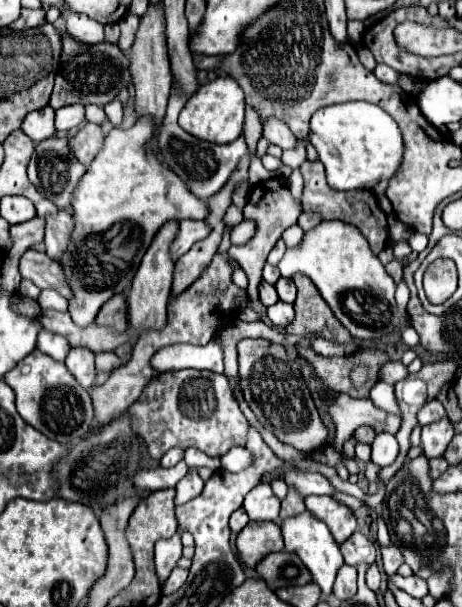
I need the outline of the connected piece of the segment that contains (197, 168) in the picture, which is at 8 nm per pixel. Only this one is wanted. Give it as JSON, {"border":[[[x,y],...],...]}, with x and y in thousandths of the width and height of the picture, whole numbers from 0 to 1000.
{"border":[[[383,158],[366,161],[357,208],[348,214],[348,254],[353,254],[357,270],[405,303],[405,310],[409,310],[413,320],[422,320],[435,329],[452,329],[461,320],[470,320],[491,303],[491,297],[500,293],[504,280],[513,277],[522,257],[535,254],[539,247],[530,247],[526,224],[513,234],[483,237],[483,241],[452,237],[452,234],[439,234],[431,227],[418,227],[413,221],[405,221],[383,204],[383,188],[379,185],[392,185],[396,175],[400,175],[396,161],[383,161]]]}

